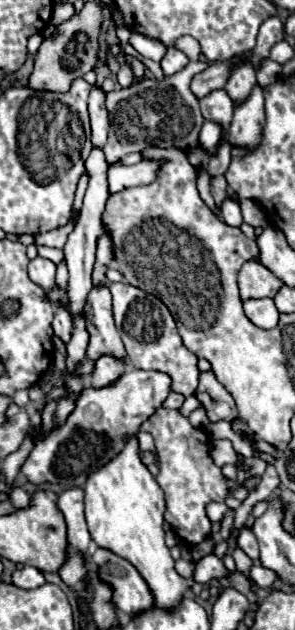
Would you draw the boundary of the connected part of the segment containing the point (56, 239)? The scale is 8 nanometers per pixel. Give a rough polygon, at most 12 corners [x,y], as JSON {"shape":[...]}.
{"shape":[[71,216],[67,224],[37,234],[37,246],[63,248],[67,236],[73,232],[77,218]]}

